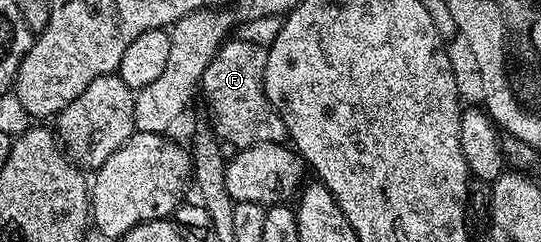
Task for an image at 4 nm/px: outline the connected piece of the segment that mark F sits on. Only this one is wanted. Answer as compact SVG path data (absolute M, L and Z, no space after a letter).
M230 38L218 49L204 70L200 96L206 99L212 131L219 141L241 150L257 144L286 144L286 127L264 90L266 48L256 42Z

